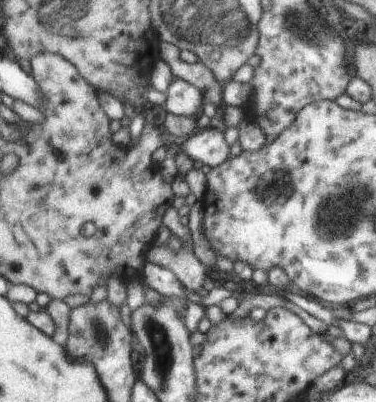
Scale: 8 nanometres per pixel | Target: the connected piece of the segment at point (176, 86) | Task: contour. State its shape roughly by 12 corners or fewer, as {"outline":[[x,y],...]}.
{"outline":[[173,78],[163,93],[166,112],[196,117],[201,93]]}

